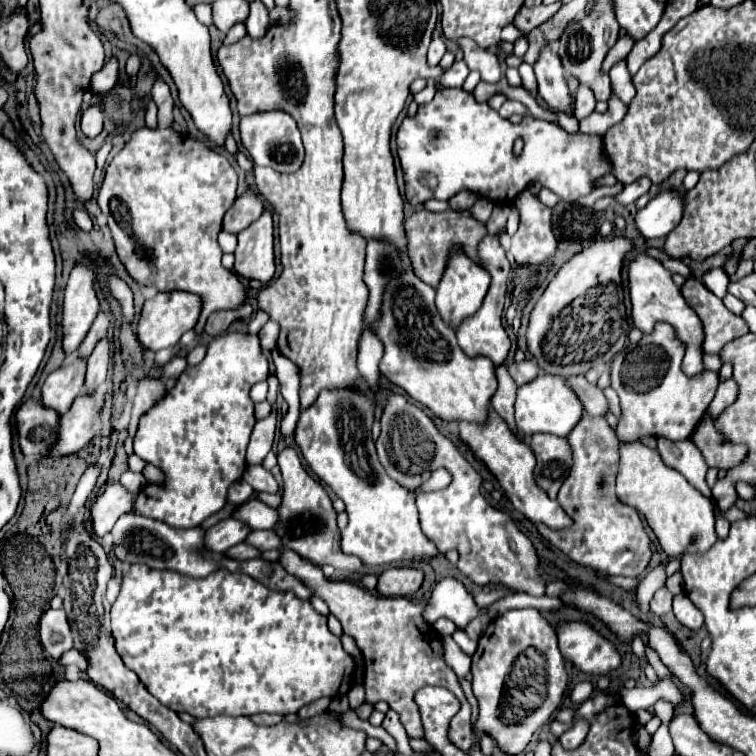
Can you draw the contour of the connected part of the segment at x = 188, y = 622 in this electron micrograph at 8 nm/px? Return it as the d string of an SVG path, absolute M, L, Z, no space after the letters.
M130 565L130 569L124 573L122 579L122 591L118 599L112 605L112 637L116 643L116 651L126 663L128 669L132 669L140 681L146 685L146 689L166 707L170 707L176 713L190 713L198 719L206 717L218 717L218 715L254 715L254 713L296 713L300 707L320 699L320 697L342 697L352 687L354 677L354 659L342 649L342 643L336 635L330 633L326 625L326 617L316 613L308 601L298 599L294 593L280 593L270 591L260 581L242 575L242 573L230 573L226 569L210 573L206 579L192 579L186 575L178 575L172 571L154 571L146 565Z

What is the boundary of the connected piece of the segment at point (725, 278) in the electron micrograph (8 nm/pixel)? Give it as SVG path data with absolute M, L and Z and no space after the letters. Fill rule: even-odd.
M713 268L702 275L702 283L706 289L710 289L716 297L724 297L727 294L727 286L730 282L729 276L723 268Z

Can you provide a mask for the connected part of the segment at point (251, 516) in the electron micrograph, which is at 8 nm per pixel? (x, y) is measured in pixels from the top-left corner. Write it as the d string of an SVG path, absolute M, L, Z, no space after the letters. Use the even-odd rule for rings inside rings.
M250 499L242 505L238 505L232 513L234 519L246 523L250 529L274 529L278 515L276 509L272 509L270 505L258 501L258 499Z

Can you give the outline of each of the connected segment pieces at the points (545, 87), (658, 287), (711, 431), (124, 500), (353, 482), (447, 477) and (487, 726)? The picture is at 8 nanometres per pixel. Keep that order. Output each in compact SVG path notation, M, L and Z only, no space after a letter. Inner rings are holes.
M544 45L540 49L538 61L534 63L534 73L538 81L538 93L544 97L544 101L554 109L572 113L568 109L572 93L568 91L568 85L564 81L564 69L560 57L550 45Z
M640 253L628 263L628 287L630 287L630 301L632 301L632 321L642 333L650 333L654 329L656 321L668 321L674 325L678 337L686 343L686 355L682 361L682 369L686 375L696 375L704 369L702 365L702 323L698 315L686 305L680 289L674 285L670 271L662 267L660 261Z
M704 415L702 423L696 427L692 441L702 451L702 457L708 463L708 467L728 471L730 467L738 465L742 457L746 457L746 447L726 443L726 439L714 429L714 421L708 415Z
M108 485L102 495L98 495L90 507L90 517L92 517L92 533L96 537L104 537L118 517L122 513L132 511L132 497L130 493L120 485Z
M324 389L318 399L300 411L294 441L308 467L346 503L350 517L342 531L342 551L356 555L364 567L412 563L438 555L434 543L418 525L416 493L390 479L378 461L372 423L376 397L360 389Z
M436 469L428 479L428 487L422 485L418 491L438 491L448 487L450 483L452 483L452 475L448 473L448 469Z
M532 607L526 609L510 609L490 621L488 629L478 641L478 649L472 655L472 691L478 699L478 719L476 719L476 731L478 733L490 733L496 741L496 745L510 753L518 755L524 751L524 747L530 743L532 735L550 721L552 713L560 707L564 691L566 691L566 669L564 669L564 657L558 649L558 637L554 633L554 625Z

